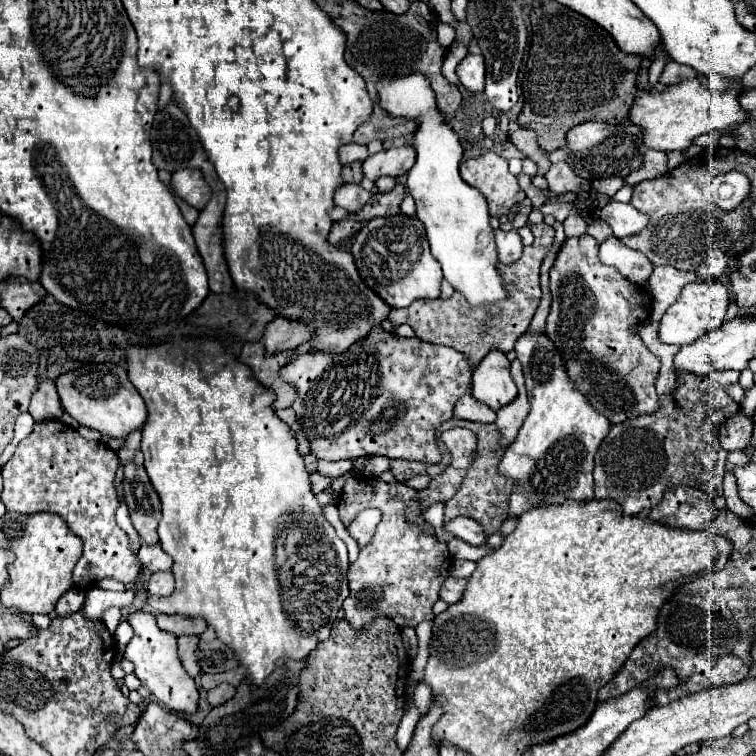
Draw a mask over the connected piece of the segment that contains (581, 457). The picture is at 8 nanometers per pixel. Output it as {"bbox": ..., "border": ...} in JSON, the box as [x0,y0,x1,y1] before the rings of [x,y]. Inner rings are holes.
{"bbox":[497,332,611,518],"border":[[[531,332],[523,334],[515,344],[515,352],[517,360],[523,364],[531,410],[523,426],[519,428],[517,438],[505,448],[505,454],[497,466],[499,474],[515,480],[513,492],[509,496],[509,518],[517,518],[523,512],[529,512],[539,506],[557,506],[565,504],[567,500],[579,500],[579,502],[593,500],[593,456],[599,448],[599,442],[603,442],[607,430],[611,428],[609,420],[603,418],[603,414],[599,414],[597,410],[593,410],[589,400],[573,388],[557,348],[545,334],[531,334]]]}

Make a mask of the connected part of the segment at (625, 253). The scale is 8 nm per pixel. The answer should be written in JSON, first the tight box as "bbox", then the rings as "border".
{"bbox":[599,236,653,286],"border":[[[609,236],[605,242],[601,242],[599,258],[603,264],[615,266],[627,280],[645,286],[647,278],[653,272],[651,260],[645,254],[639,254],[637,250],[631,250],[619,240],[617,236]]]}

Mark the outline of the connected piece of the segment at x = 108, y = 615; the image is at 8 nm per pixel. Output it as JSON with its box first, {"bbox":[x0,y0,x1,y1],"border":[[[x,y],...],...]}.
{"bbox":[103,608,121,635],"border":[[[111,608],[111,610],[107,610],[107,612],[103,614],[103,622],[105,622],[107,630],[109,630],[112,635],[115,633],[115,626],[119,624],[119,620],[121,620],[121,610],[117,610],[117,608]]]}

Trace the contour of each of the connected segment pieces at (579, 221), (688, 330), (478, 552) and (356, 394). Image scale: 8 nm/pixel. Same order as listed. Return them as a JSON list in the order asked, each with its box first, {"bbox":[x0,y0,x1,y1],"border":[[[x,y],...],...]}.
[{"bbox":[563,212,587,238],"border":[[[577,212],[567,216],[563,226],[565,226],[565,236],[567,238],[571,238],[571,236],[583,236],[583,232],[587,232],[587,222]]]},{"bbox":[659,282,733,346],"border":[[[693,282],[687,284],[679,296],[679,300],[667,308],[667,312],[661,318],[661,326],[659,326],[659,340],[663,344],[675,344],[675,346],[683,346],[683,344],[691,344],[697,338],[709,334],[711,330],[717,330],[719,326],[723,326],[725,322],[725,312],[727,312],[727,304],[733,301],[730,297],[729,288],[723,286],[721,282]]]},{"bbox":[448,538,489,562],"border":[[[453,538],[448,542],[448,550],[451,556],[455,556],[453,557],[454,559],[475,560],[475,562],[477,562],[483,554],[489,552],[485,546],[477,548],[477,546],[465,544],[465,542],[461,542],[461,540],[457,538]]]},{"bbox":[279,328,471,464],"border":[[[373,328],[367,340],[351,346],[345,354],[303,354],[295,362],[287,364],[279,374],[297,390],[297,398],[291,408],[295,410],[301,430],[311,444],[311,454],[319,460],[383,454],[389,458],[423,460],[431,464],[439,462],[441,454],[435,444],[435,430],[451,418],[457,398],[471,392],[471,366],[459,350],[423,342],[415,336],[401,338],[379,328]]]}]

